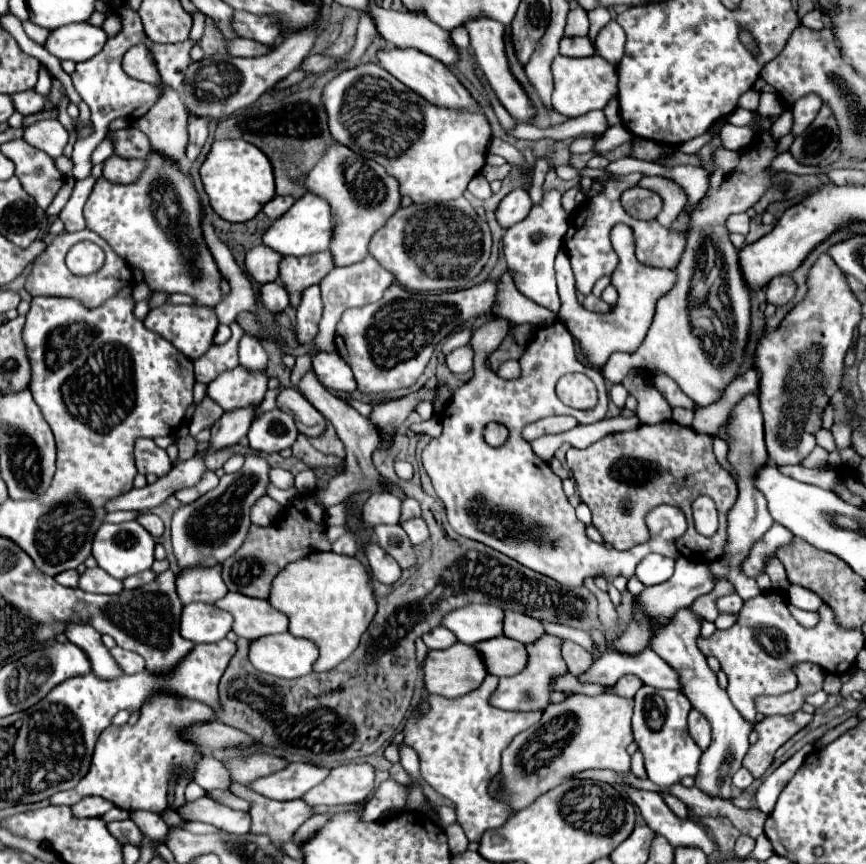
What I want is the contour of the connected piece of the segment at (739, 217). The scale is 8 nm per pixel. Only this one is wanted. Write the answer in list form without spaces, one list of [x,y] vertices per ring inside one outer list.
[[[733,214],[727,222],[729,232],[739,232],[739,234],[747,234],[749,232],[749,216],[747,214]]]

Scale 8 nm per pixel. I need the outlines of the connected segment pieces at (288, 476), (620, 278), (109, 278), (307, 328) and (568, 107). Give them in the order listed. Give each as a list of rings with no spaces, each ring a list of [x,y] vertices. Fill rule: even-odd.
[[[273,468],[271,470],[271,484],[277,488],[287,488],[293,484],[293,474],[281,468]]]
[[[617,224],[611,230],[611,244],[619,256],[619,264],[617,264],[615,272],[611,274],[611,285],[618,292],[618,300],[615,308],[609,314],[593,314],[577,302],[577,290],[575,290],[569,256],[561,249],[555,258],[555,276],[559,296],[561,296],[559,320],[565,322],[567,330],[571,330],[575,340],[579,340],[589,362],[593,362],[597,366],[603,366],[613,352],[633,352],[643,342],[643,338],[651,326],[651,320],[653,320],[657,298],[661,298],[675,282],[673,270],[647,266],[637,260],[633,230],[627,224]]]
[[[81,230],[81,232],[75,232],[75,234],[59,234],[47,248],[41,256],[35,258],[35,264],[33,264],[33,270],[27,278],[27,284],[25,288],[33,294],[33,296],[59,296],[59,298],[75,298],[79,300],[85,308],[97,308],[101,304],[105,304],[109,298],[117,296],[121,290],[125,288],[131,288],[135,282],[133,278],[133,270],[127,266],[127,262],[123,262],[123,258],[119,258],[111,246],[99,238],[95,232],[91,230]],[[79,240],[91,240],[95,244],[99,244],[105,252],[105,264],[101,270],[97,270],[95,274],[89,274],[89,276],[75,276],[69,272],[69,268],[65,266],[65,254],[67,250],[79,242]]]
[[[311,286],[303,294],[303,302],[297,308],[297,324],[293,326],[295,340],[299,344],[307,344],[315,340],[319,332],[319,320],[321,320],[321,296],[319,286]]]
[[[557,56],[551,64],[551,72],[555,78],[553,106],[559,114],[567,118],[577,118],[585,112],[601,110],[617,94],[617,70],[601,56],[587,56],[587,58]]]

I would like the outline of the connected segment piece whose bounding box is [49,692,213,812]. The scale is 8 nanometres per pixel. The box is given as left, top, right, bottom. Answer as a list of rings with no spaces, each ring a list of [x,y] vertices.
[[[151,694],[147,704],[141,708],[141,718],[135,726],[110,725],[99,736],[91,760],[89,772],[81,778],[81,782],[73,790],[57,792],[49,798],[51,804],[77,804],[85,796],[101,796],[111,800],[117,808],[127,812],[149,810],[161,812],[167,808],[167,784],[171,770],[177,768],[181,774],[181,766],[187,764],[193,772],[193,752],[195,746],[187,746],[179,738],[179,730],[189,726],[191,722],[213,720],[213,712],[209,706],[197,700],[189,700],[177,694]]]

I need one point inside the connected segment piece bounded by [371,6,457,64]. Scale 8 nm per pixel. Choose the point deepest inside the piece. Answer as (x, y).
(406, 29)

